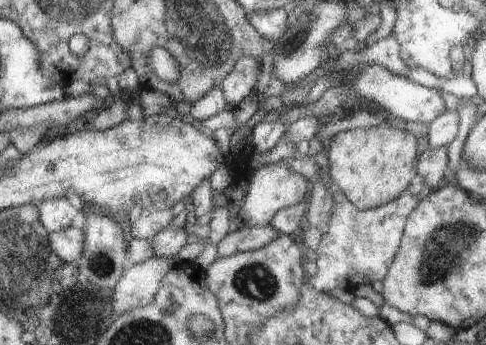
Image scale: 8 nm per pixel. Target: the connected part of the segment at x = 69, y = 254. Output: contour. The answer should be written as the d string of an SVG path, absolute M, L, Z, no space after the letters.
M72 226L57 232L47 232L47 243L52 253L64 262L74 262L82 255L84 233Z

